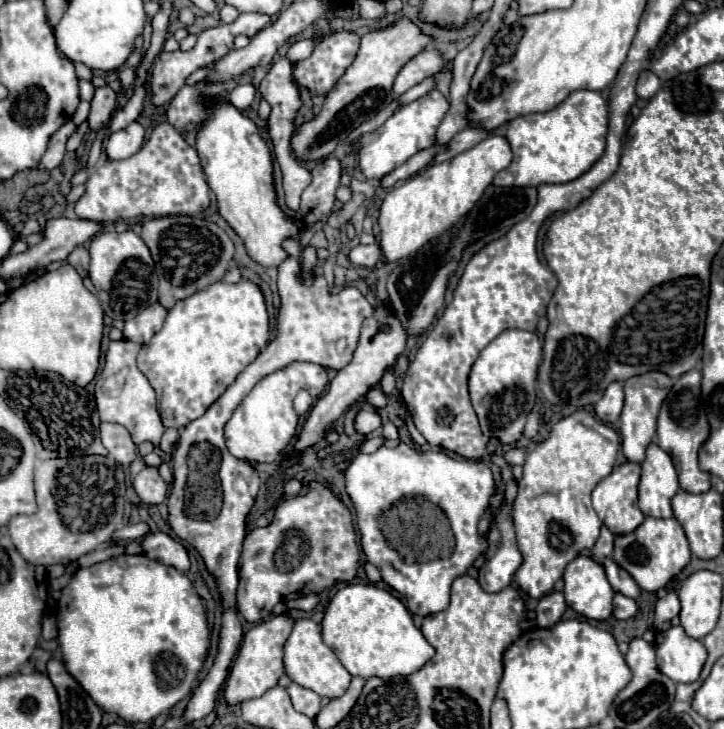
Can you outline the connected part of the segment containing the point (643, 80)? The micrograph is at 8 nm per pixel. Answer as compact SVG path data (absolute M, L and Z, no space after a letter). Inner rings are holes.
M643 72L637 80L637 86L635 86L635 92L641 100L649 100L657 90L661 88L661 82L659 78L653 74L653 72Z

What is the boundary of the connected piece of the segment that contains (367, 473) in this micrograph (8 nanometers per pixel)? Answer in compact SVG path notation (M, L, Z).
M407 444L397 448L381 446L373 454L357 454L345 472L347 494L353 500L361 546L367 560L381 570L383 582L407 600L413 614L427 616L449 606L449 590L457 576L463 576L477 556L487 548L487 536L479 534L479 520L495 494L495 478L487 464L465 458L451 458L445 452L417 452Z

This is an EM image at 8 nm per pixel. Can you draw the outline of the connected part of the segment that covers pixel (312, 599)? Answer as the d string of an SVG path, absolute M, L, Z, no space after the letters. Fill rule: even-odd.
M311 594L307 598L295 598L295 600L287 600L285 602L287 608L297 608L297 610L313 610L319 604L319 596Z

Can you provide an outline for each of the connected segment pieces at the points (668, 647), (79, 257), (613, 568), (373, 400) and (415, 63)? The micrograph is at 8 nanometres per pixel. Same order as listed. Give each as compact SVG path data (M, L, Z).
M671 626L655 634L659 670L673 682L695 682L707 660L707 650L697 638L689 638L683 626Z
M77 246L77 248L69 254L67 262L69 262L81 276L85 276L87 270L89 270L89 252L87 252L87 248L85 248L85 246Z
M605 558L603 562L605 566L605 572L607 572L607 578L609 578L609 584L613 586L615 592L621 592L629 598L637 598L639 596L639 586L633 582L633 576L625 570L621 570L621 566L617 566L617 562L613 562L613 558Z
M377 384L377 386L373 386L373 388L367 392L367 402L369 402L371 406L375 406L375 408L385 406L385 404L387 404L387 400L389 400L389 396L381 390L381 386L379 386L379 384Z
M423 50L417 56L413 56L397 74L393 82L393 92L403 94L405 90L413 88L427 76L435 76L443 68L441 54L437 50Z

